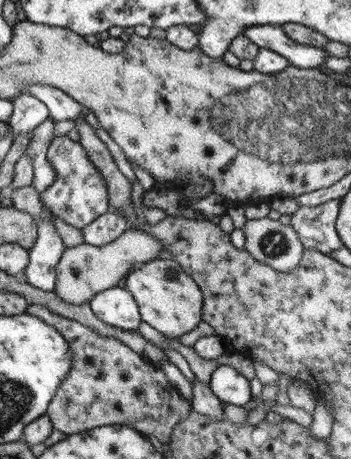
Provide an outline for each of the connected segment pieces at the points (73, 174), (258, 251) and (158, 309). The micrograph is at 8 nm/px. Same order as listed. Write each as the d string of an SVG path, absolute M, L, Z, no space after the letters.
M67 134L53 138L47 150L48 162L56 171L56 180L39 198L51 214L61 218L74 228L83 229L99 216L106 214L111 208L108 189L99 170L93 167L86 149L78 141L74 141Z
M264 217L247 220L241 229L245 236L244 249L258 262L270 265L278 272L290 272L298 268L305 248L292 225L284 225L279 220Z
M154 259L150 262L135 267L135 270L128 273L125 289L135 298L139 306L141 319L156 328L167 339L177 339L183 334L194 330L202 318L203 294L201 288L195 283L195 280L183 271L182 266L176 262L176 259Z

